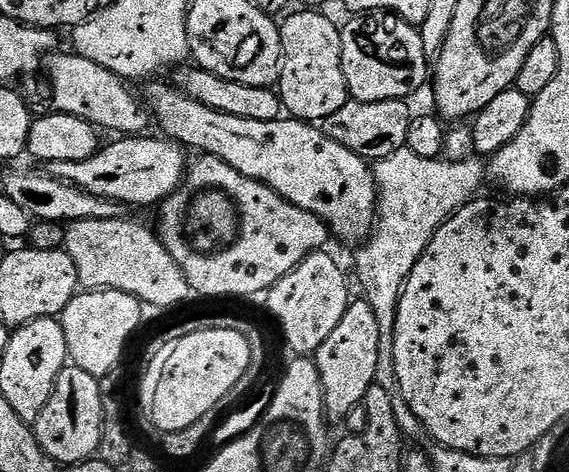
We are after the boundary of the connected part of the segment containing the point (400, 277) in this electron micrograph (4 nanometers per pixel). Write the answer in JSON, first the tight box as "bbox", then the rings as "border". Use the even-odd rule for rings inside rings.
{"bbox":[356,146,486,437],"border":[[[407,146],[390,154],[390,158],[382,158],[375,161],[374,171],[376,174],[376,186],[378,189],[378,226],[372,229],[372,235],[359,245],[360,253],[356,256],[356,272],[360,275],[360,284],[364,287],[363,295],[366,297],[368,305],[374,310],[378,317],[380,327],[380,357],[378,358],[378,370],[376,371],[376,383],[380,384],[387,392],[392,393],[394,402],[394,418],[398,418],[398,426],[405,437],[425,435],[424,427],[420,420],[406,406],[406,398],[402,398],[399,392],[398,378],[394,370],[394,322],[398,314],[400,296],[404,292],[406,282],[414,270],[414,266],[424,256],[426,246],[434,238],[434,234],[445,224],[463,204],[477,195],[476,192],[486,181],[486,168],[481,161],[476,158],[467,160],[446,160],[434,158],[421,158],[419,154],[414,154]]]}

